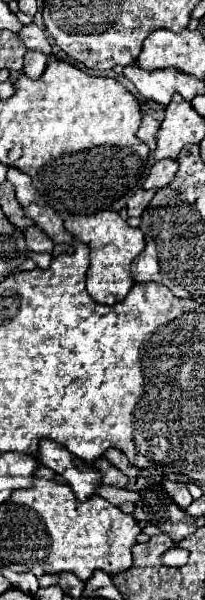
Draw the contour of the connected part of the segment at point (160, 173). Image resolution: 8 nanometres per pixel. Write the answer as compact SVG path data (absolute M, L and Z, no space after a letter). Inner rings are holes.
M162 159L162 161L156 161L146 183L144 183L144 189L162 189L166 187L174 175L178 171L178 161L176 159Z

